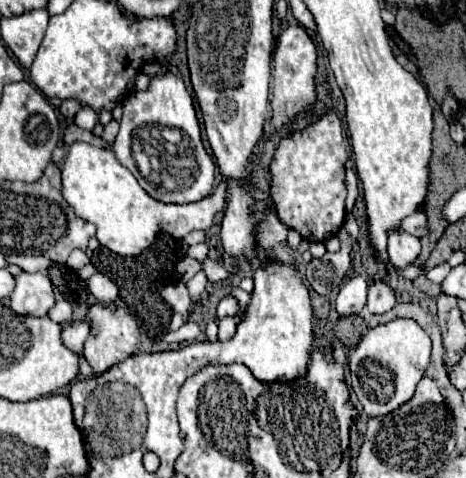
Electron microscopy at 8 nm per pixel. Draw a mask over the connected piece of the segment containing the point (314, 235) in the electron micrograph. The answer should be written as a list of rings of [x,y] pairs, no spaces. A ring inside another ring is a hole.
[[[325,111],[315,123],[293,131],[281,139],[271,161],[271,199],[279,221],[297,231],[307,241],[325,241],[341,229],[345,221],[345,161],[349,141],[333,111]]]

